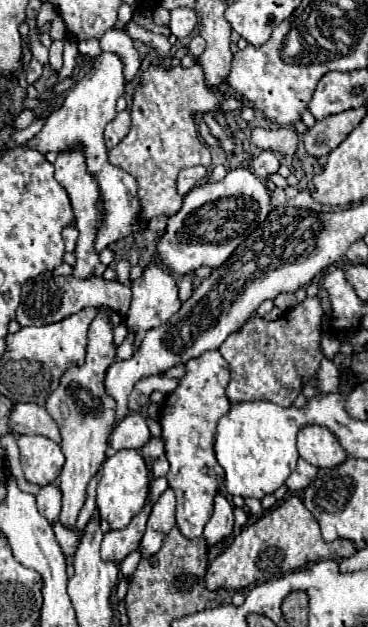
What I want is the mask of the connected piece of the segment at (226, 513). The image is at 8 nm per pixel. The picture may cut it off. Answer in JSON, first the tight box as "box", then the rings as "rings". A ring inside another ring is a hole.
{"box":[203,493,233,547],"rings":[[[217,493],[215,511],[203,529],[203,539],[207,541],[207,547],[213,547],[215,543],[229,537],[231,531],[233,531],[233,507],[227,497]]]}

